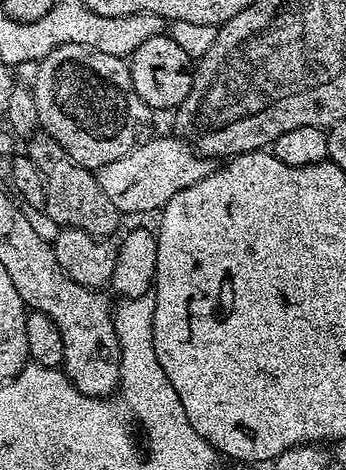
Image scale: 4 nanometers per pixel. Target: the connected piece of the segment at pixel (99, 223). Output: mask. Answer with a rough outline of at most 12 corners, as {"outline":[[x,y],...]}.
{"outline":[[49,133],[28,140],[45,184],[43,211],[98,237],[122,212],[96,174]]}

